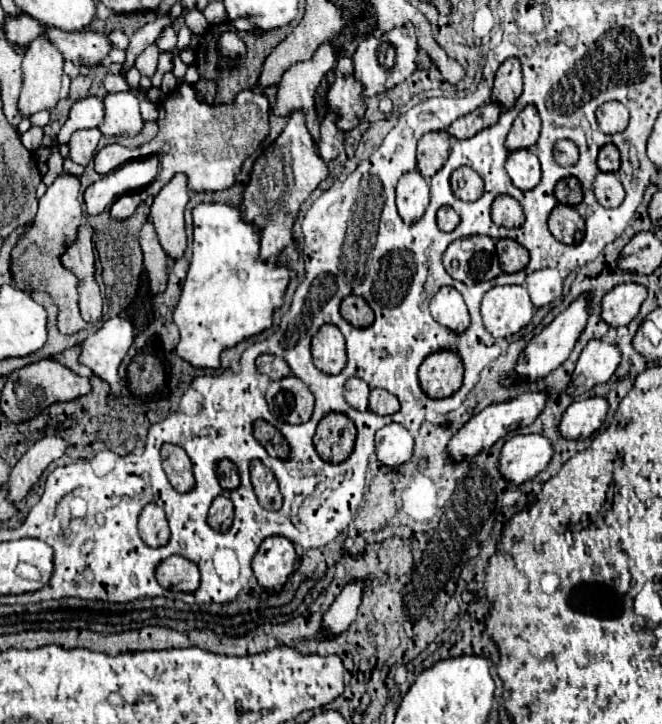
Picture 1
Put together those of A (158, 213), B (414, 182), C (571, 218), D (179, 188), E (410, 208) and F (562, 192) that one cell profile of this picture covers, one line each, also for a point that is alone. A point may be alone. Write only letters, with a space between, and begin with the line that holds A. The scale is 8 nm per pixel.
A D
B E
C
F

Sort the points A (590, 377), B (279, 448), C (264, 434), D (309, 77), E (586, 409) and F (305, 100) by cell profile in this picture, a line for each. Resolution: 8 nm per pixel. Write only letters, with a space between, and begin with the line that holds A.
A
B C
D F
E

